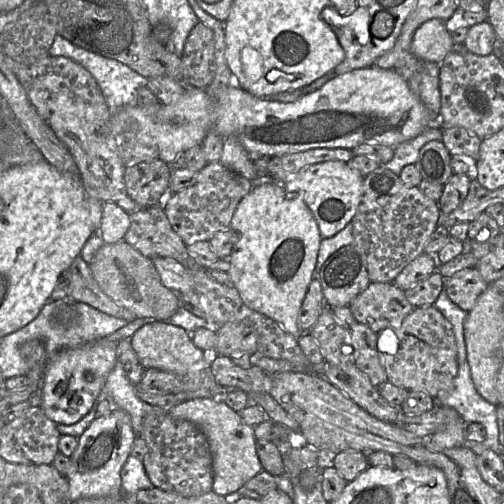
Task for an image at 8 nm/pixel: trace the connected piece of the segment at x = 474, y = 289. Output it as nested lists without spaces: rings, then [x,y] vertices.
[[[476,268],[464,269],[445,279],[448,298],[460,309],[469,312],[489,284]]]

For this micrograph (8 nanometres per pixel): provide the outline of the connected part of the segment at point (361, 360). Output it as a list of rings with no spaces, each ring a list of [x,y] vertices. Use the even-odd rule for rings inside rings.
[[[349,307],[331,308],[337,322],[349,333],[354,363],[365,373],[374,387],[388,381],[385,369],[381,365],[377,350],[378,333],[358,322]]]

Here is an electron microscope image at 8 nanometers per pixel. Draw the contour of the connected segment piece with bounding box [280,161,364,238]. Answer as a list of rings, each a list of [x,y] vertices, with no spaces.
[[[327,161],[306,166],[280,184],[287,193],[302,195],[317,222],[321,238],[329,238],[341,231],[354,217],[362,199],[363,180],[360,172],[346,162]]]

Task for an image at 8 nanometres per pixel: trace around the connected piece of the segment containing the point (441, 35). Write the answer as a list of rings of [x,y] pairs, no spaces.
[[[430,19],[421,24],[414,33],[410,51],[424,62],[440,64],[453,47],[451,34],[444,21]]]

